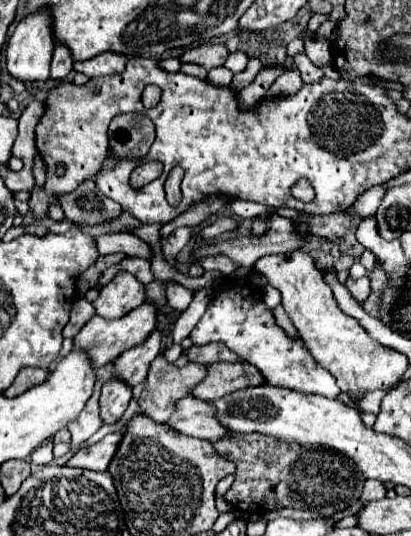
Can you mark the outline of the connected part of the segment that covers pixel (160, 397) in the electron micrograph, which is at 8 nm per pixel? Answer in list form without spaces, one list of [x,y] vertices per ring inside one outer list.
[[[160,354],[148,372],[144,392],[140,396],[140,412],[148,414],[156,422],[168,422],[176,402],[184,396],[190,396],[194,386],[204,380],[208,366],[190,362],[184,368],[178,368],[164,360]]]

